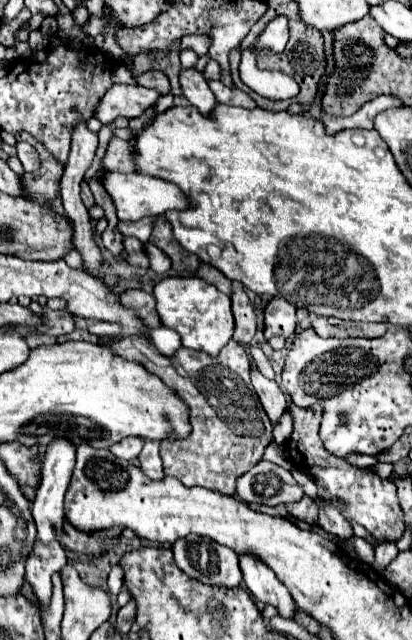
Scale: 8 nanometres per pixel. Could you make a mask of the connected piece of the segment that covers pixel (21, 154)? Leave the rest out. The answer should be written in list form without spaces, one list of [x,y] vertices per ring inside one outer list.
[[[16,142],[16,154],[24,166],[24,172],[34,172],[40,168],[38,152],[28,142]]]

